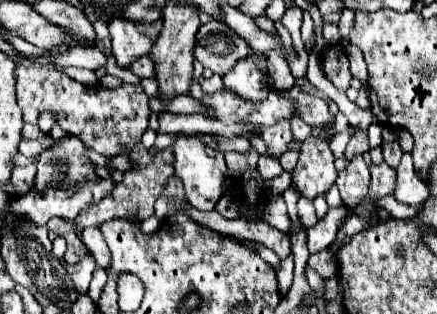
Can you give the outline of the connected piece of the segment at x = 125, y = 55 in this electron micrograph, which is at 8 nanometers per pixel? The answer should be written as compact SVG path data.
M112 19L108 23L108 29L110 29L110 35L112 35L112 51L114 51L114 57L118 61L118 65L122 69L126 69L134 59L146 55L152 47L152 41L148 37L144 37L138 29L136 29L136 23L130 23L130 19Z

